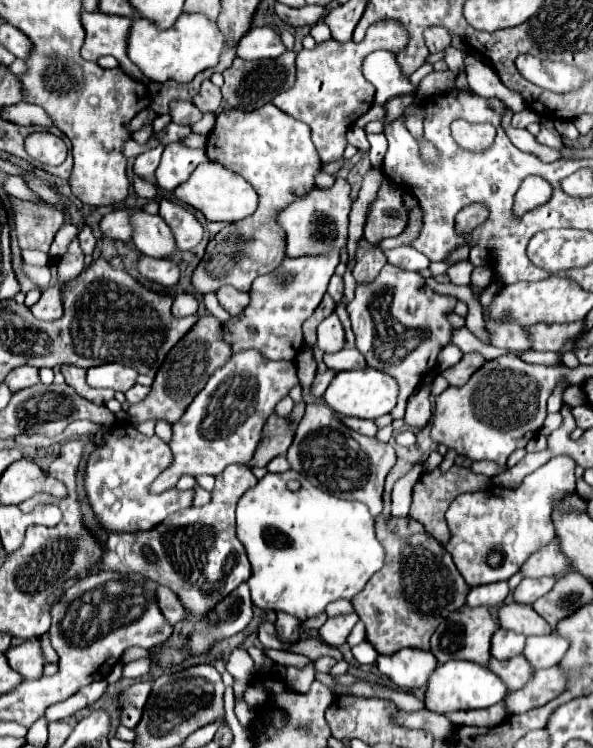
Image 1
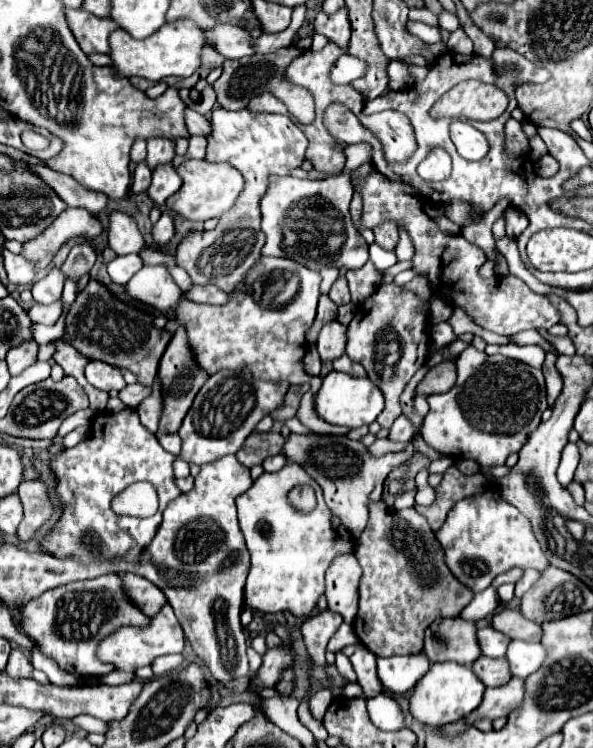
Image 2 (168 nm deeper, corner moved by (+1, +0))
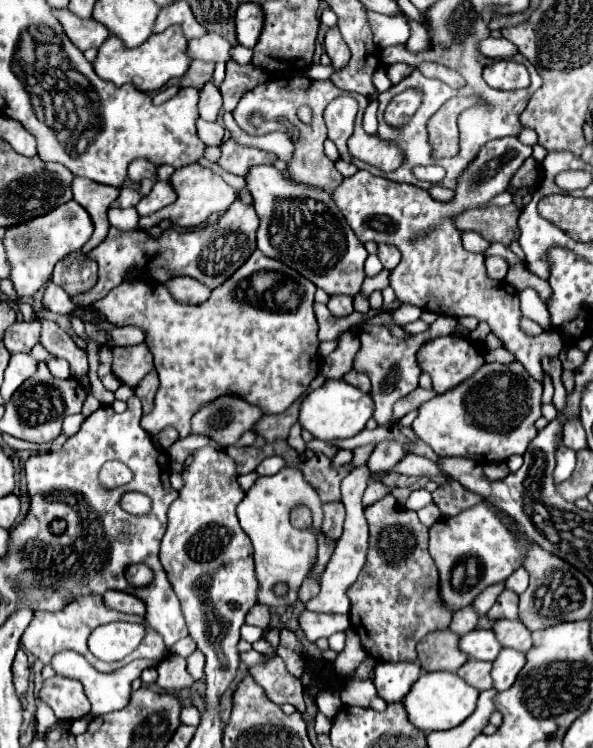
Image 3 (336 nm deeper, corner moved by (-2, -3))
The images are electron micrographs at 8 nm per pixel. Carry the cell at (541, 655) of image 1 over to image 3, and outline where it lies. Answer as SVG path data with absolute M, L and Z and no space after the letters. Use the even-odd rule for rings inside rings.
M504 648L496 660L492 662L492 680L494 680L494 688L498 692L504 692L512 686L512 682L516 680L520 668L526 664L526 656L522 652L516 652L512 648Z

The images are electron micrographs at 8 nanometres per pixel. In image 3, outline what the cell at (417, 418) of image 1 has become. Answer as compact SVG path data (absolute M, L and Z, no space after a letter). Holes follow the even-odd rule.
M380 442L380 444L372 450L366 466L368 466L370 472L392 470L392 468L404 458L404 454L406 454L406 452L404 452L404 448L402 448L400 444L396 444L396 442Z

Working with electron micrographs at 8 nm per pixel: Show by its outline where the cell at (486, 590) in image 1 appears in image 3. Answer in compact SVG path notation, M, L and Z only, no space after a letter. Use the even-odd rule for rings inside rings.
M466 606L466 608L458 610L458 612L454 612L450 630L456 632L458 636L464 636L464 634L468 634L470 630L476 628L476 622L478 622L478 614L476 614L472 608Z

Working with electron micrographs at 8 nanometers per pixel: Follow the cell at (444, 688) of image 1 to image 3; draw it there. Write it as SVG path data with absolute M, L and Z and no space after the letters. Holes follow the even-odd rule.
M424 672L420 680L412 686L408 696L404 698L404 708L408 714L408 720L424 732L432 730L450 730L458 724L462 724L476 708L478 690L466 684L464 678L452 672Z

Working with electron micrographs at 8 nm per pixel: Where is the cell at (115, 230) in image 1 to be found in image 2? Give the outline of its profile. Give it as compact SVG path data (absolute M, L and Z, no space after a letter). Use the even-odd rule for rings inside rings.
M65 209L37 239L27 241L23 257L37 261L39 269L47 267L59 247L69 239L95 239L103 233L103 223L85 209Z

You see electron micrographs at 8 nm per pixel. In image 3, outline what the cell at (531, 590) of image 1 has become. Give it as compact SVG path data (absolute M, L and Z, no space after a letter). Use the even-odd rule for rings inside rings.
M518 568L516 572L512 572L512 576L508 576L508 580L504 584L506 584L506 588L514 590L516 594L522 594L528 588L528 572L524 568Z

